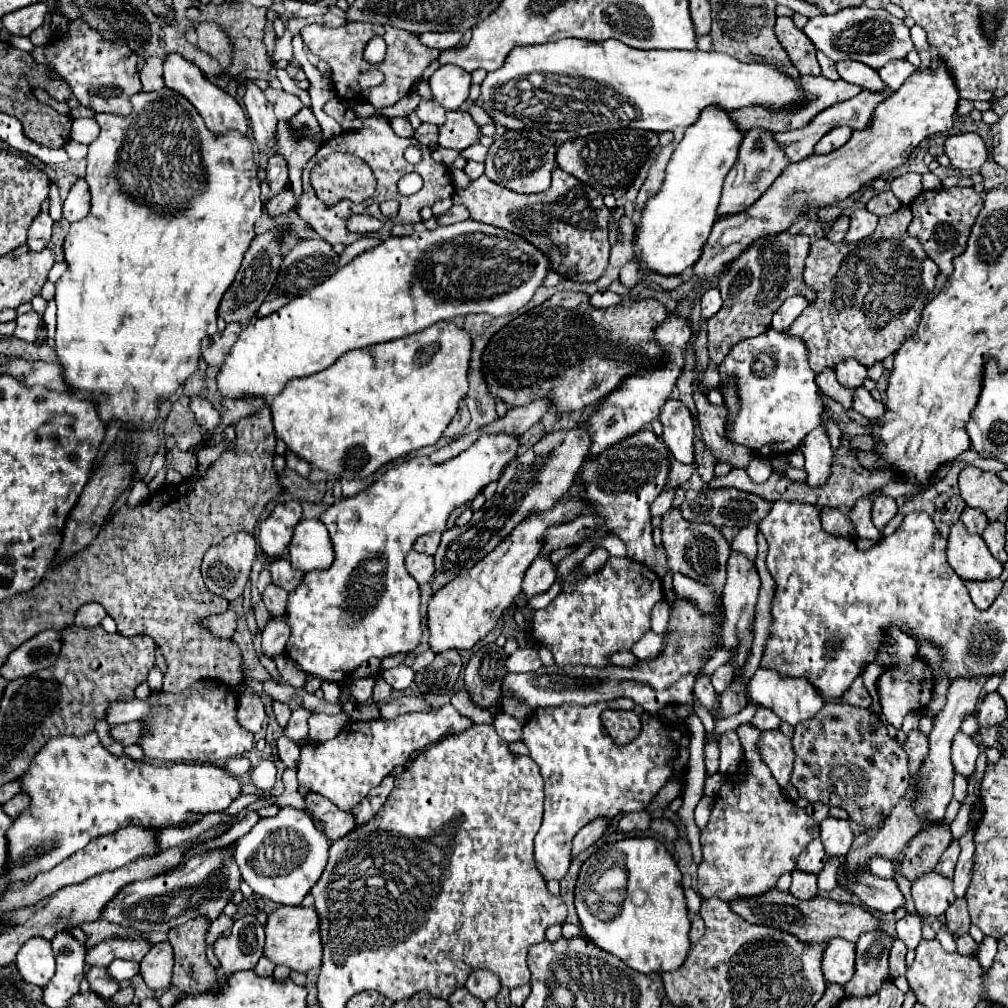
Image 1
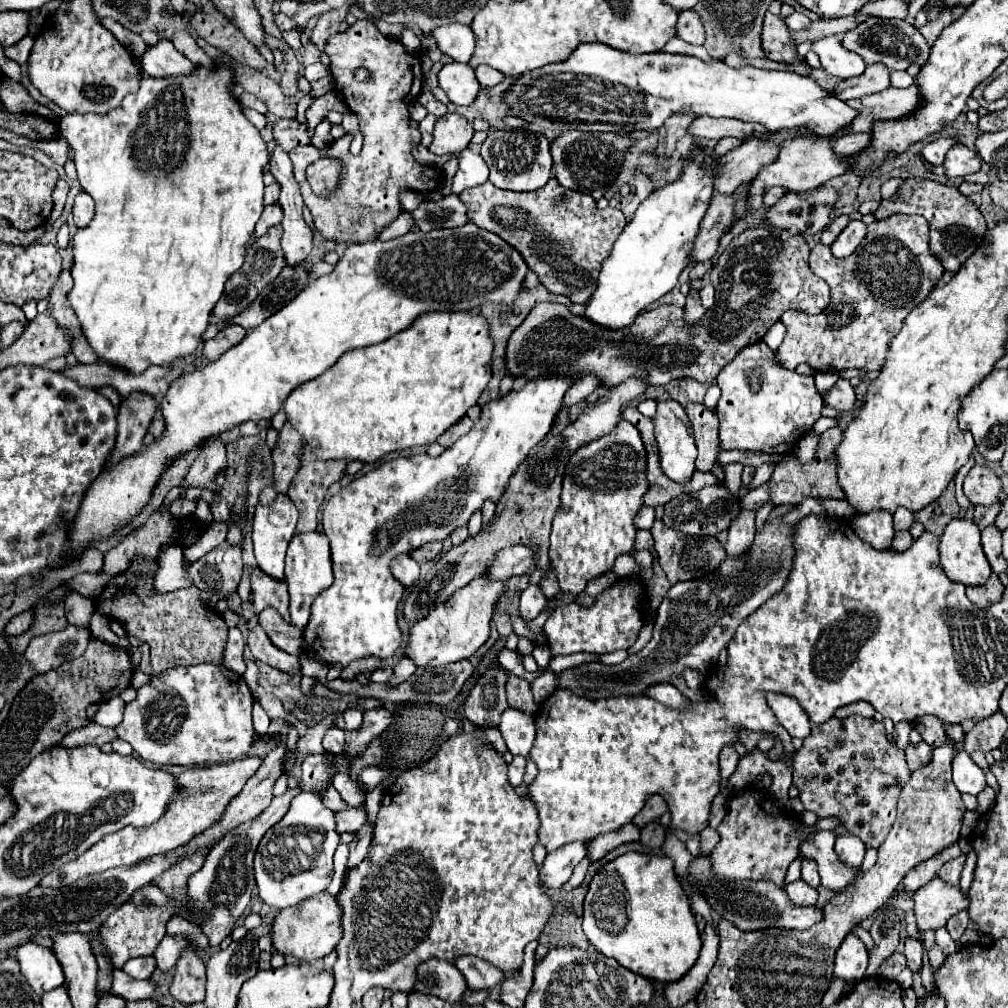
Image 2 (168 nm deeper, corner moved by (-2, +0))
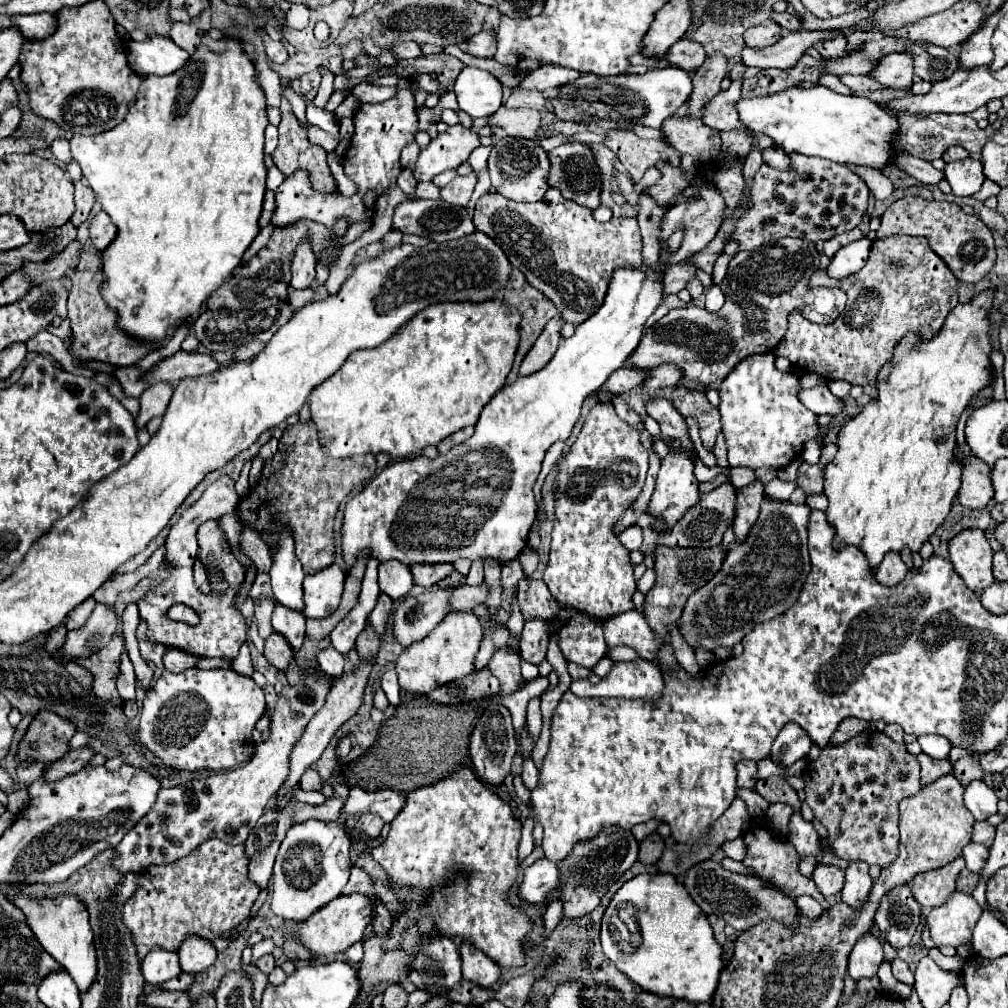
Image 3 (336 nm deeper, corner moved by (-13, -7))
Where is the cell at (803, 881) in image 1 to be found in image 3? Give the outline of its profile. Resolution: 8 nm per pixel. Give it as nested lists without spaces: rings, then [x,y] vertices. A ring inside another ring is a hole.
[[[800,895],[800,897],[796,899],[796,907],[800,909],[800,913],[802,913],[804,917],[812,917],[812,919],[820,917],[820,913],[824,911],[824,907],[822,907],[814,897],[810,897],[810,895]]]

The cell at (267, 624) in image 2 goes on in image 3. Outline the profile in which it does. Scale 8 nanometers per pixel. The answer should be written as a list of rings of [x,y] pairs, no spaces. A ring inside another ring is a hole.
[[[272,633],[266,639],[266,649],[264,649],[264,657],[268,659],[268,663],[280,671],[286,671],[290,661],[294,659],[294,649],[292,645],[280,635],[280,633]]]

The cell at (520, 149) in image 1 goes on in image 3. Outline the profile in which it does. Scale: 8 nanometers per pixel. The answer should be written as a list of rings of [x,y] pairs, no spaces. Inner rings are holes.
[[[518,137],[500,139],[492,147],[488,167],[490,167],[492,187],[512,201],[540,201],[540,197],[548,189],[550,159],[548,153],[536,141],[518,139]]]

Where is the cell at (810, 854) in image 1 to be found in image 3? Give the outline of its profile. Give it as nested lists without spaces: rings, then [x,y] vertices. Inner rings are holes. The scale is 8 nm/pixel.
[[[816,865],[812,879],[814,879],[818,891],[824,897],[830,897],[830,895],[836,895],[842,891],[844,871],[836,865]]]

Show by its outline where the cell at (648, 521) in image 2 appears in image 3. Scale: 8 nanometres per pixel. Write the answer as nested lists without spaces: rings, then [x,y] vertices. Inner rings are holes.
[[[638,525],[628,527],[626,531],[622,531],[622,533],[620,533],[620,541],[624,541],[624,545],[628,545],[628,549],[630,549],[630,551],[638,549],[638,547],[642,545],[642,541],[644,541],[642,529],[640,529]]]

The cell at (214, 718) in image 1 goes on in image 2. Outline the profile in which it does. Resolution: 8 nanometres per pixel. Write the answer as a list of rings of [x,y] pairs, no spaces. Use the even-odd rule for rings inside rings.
[[[195,664],[165,670],[165,674],[151,674],[151,680],[137,690],[137,698],[125,706],[123,722],[115,728],[119,738],[127,740],[133,750],[145,760],[159,766],[195,766],[221,764],[251,756],[253,724],[251,724],[253,694],[241,674],[221,664]]]

